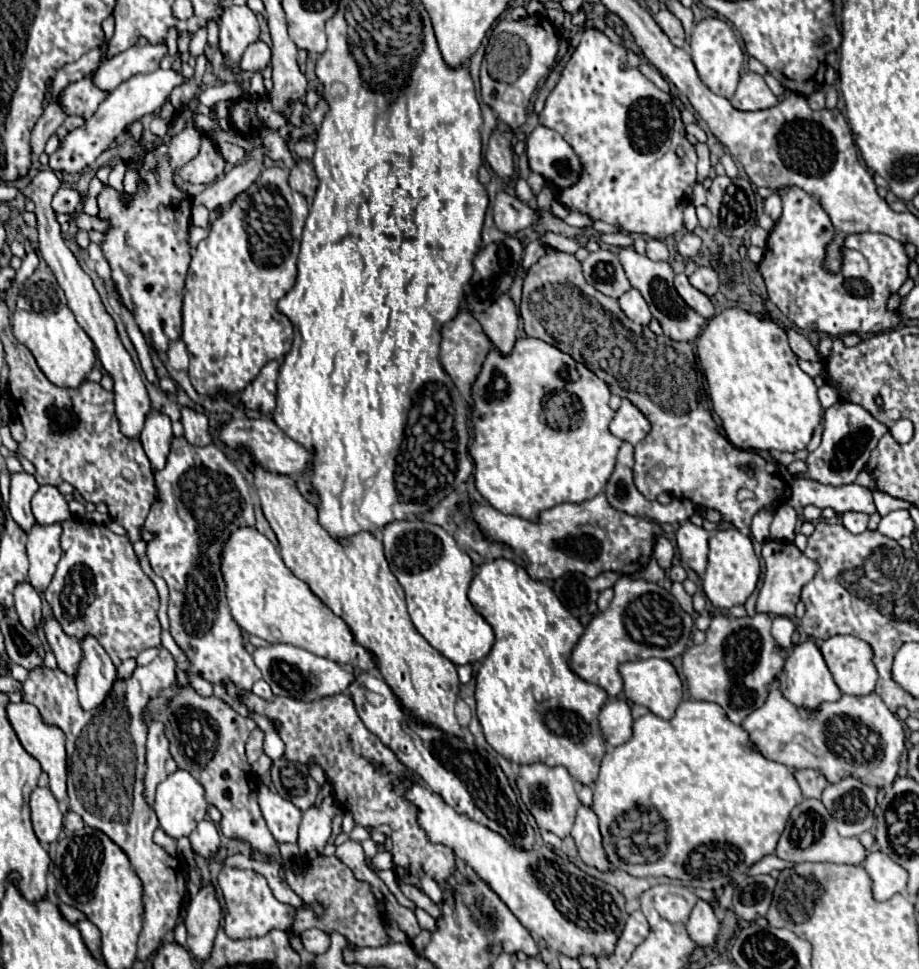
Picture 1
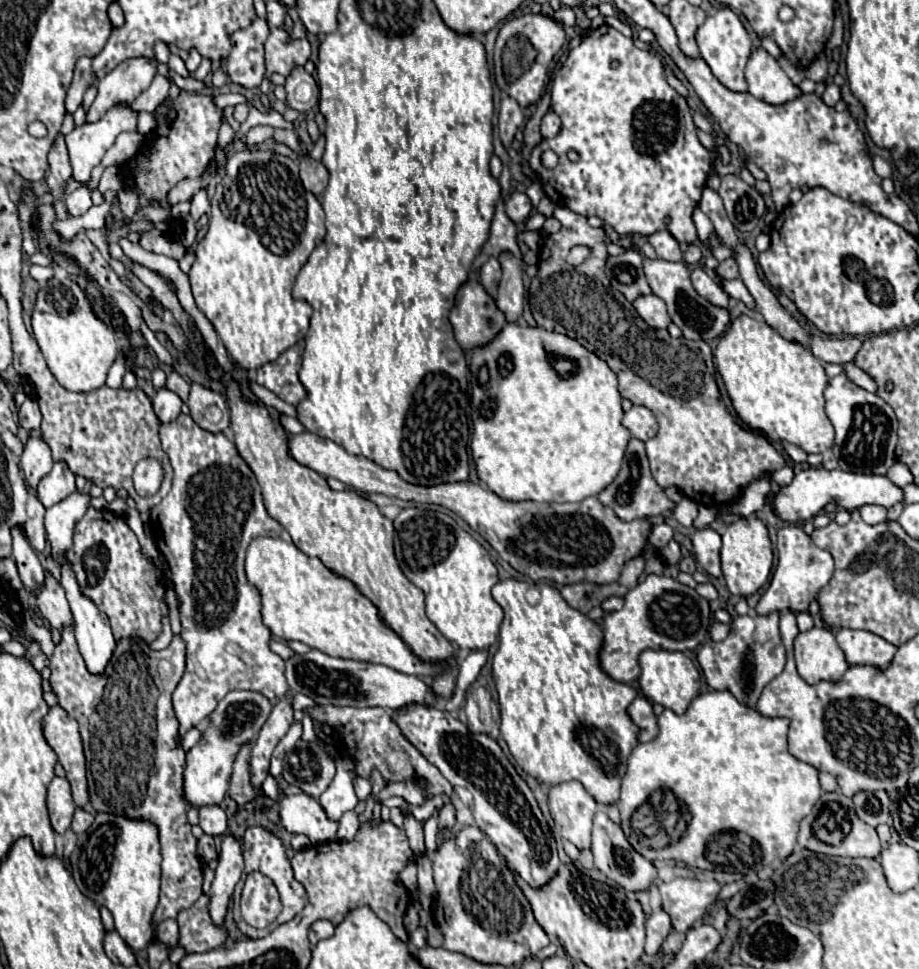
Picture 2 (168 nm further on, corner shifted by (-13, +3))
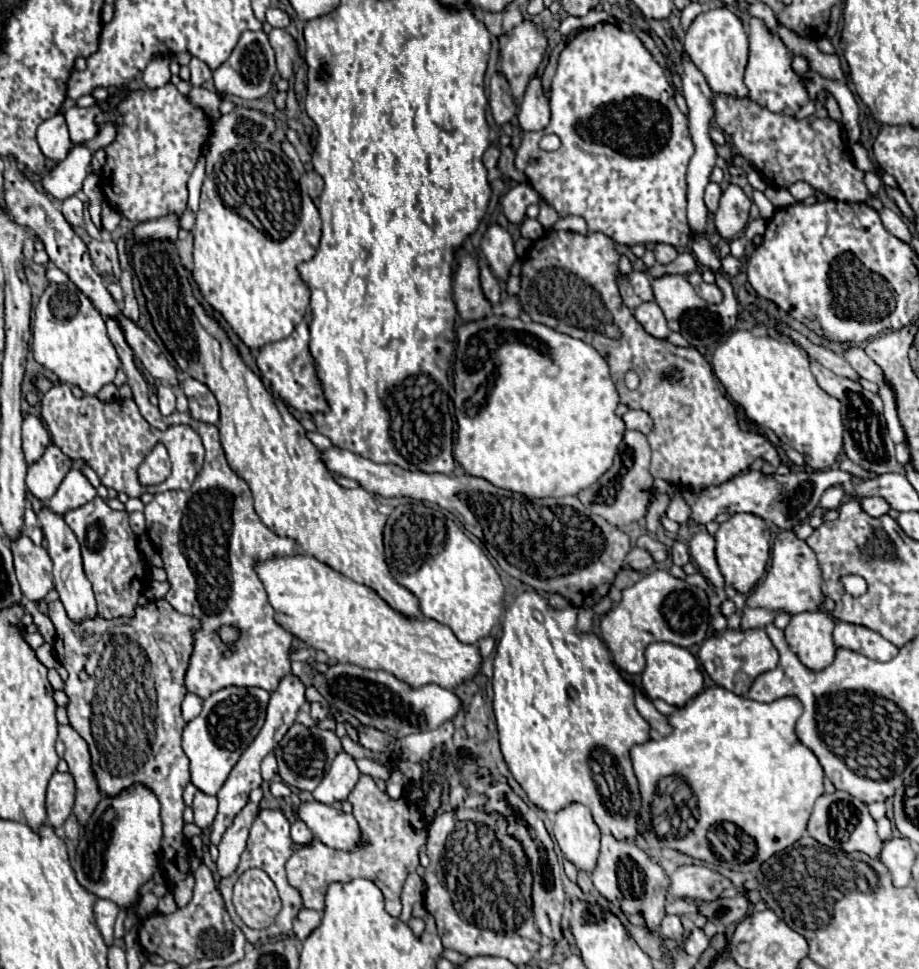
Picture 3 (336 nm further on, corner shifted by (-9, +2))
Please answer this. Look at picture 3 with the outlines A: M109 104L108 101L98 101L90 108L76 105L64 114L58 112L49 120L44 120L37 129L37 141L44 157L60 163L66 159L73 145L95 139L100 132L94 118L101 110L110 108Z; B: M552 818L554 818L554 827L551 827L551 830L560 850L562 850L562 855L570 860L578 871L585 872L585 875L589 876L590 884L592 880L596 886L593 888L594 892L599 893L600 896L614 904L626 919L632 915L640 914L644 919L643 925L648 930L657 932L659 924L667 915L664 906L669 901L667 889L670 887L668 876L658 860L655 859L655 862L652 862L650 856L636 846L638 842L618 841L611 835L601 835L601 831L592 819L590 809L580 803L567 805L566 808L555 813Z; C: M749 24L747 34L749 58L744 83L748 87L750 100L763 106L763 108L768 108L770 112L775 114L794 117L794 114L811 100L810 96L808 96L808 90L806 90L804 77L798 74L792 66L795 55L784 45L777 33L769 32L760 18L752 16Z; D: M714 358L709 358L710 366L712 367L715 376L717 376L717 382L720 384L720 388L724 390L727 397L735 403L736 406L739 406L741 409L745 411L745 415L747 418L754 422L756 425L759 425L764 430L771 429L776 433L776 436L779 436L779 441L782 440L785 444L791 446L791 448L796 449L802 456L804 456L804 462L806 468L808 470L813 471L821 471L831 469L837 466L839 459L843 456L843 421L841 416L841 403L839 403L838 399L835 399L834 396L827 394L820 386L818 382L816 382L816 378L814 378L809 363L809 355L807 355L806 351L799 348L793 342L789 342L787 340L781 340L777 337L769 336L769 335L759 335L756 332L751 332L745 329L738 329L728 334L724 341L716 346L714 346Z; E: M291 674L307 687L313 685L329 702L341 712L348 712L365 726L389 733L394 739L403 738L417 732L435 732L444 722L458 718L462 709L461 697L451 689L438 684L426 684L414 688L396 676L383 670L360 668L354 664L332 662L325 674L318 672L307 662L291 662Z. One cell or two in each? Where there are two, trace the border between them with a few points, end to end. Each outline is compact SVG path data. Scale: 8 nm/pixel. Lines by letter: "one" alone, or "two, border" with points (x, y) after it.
A: two, border (64, 114), (68, 130), (72, 145)
B: two, border (601, 835), (598, 857), (589, 877)
C: one
D: one
E: one

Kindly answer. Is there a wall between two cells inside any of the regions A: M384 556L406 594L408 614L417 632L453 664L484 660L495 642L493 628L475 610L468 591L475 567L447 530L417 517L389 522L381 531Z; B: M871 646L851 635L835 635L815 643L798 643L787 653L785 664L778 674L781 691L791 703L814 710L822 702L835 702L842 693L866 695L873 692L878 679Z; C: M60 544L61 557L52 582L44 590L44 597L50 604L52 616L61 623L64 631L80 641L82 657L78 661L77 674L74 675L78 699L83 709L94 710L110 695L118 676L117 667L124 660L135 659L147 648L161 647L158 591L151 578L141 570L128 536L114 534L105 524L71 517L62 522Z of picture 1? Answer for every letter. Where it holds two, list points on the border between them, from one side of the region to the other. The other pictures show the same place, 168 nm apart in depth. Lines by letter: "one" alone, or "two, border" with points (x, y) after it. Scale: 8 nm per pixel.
A: one
B: two, border (819, 642), (822, 658), (841, 693)
C: two, border (80, 641), (85, 634), (91, 634), (106, 651), (116, 667)

